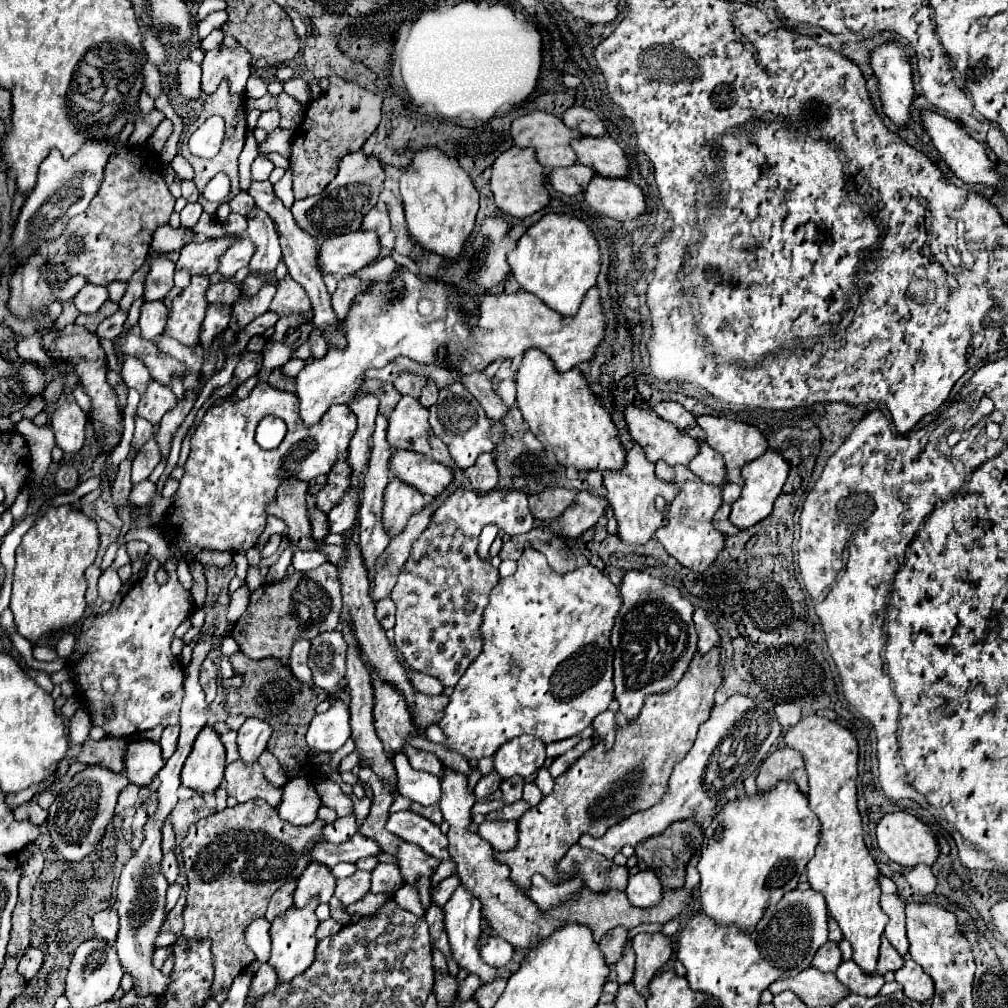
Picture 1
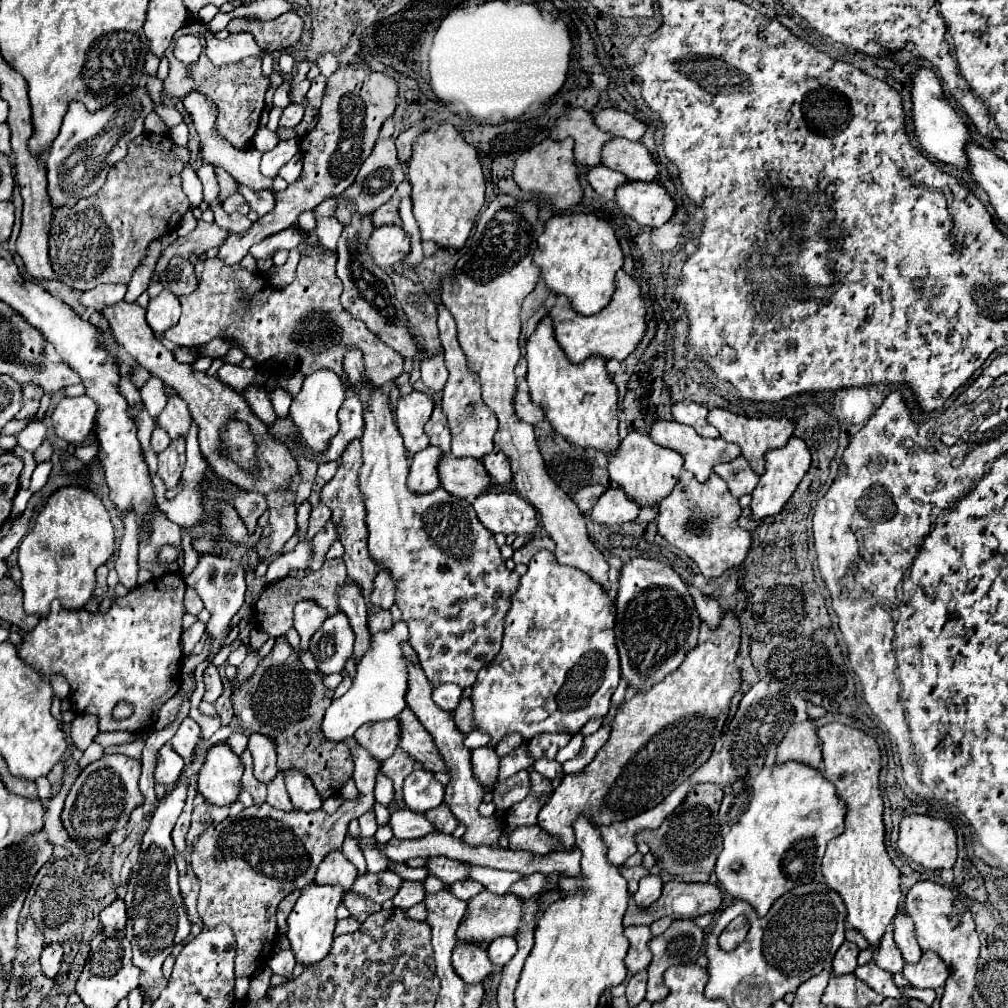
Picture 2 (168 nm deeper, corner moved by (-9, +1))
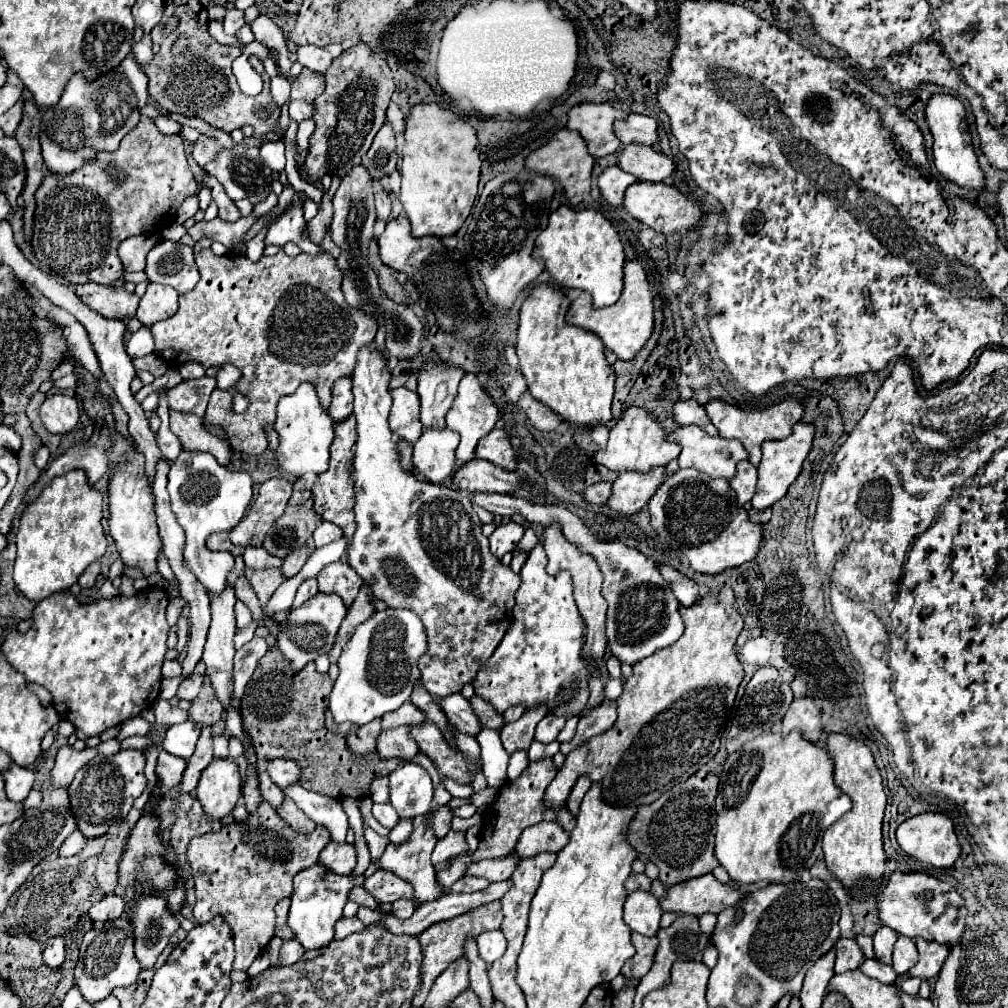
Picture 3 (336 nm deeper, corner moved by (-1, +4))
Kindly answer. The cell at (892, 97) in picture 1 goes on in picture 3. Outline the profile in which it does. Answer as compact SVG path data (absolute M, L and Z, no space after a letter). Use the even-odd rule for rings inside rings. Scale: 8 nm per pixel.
M937 94L937 96L931 96L929 104L927 104L927 110L925 110L925 116L927 116L927 122L929 122L929 130L933 134L933 156L935 156L935 166L939 170L939 174L961 186L961 188L967 188L967 190L977 190L981 192L985 188L985 174L977 162L977 156L975 156L975 150L973 150L973 140L971 140L971 132L969 128L963 128L965 126L965 108L963 104L953 98L953 96L945 96L945 94Z

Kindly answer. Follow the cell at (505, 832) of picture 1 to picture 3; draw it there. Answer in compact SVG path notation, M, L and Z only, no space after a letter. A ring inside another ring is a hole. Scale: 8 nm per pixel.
M543 822L523 830L517 842L519 858L533 858L541 852L559 852L569 842L569 834L557 822Z

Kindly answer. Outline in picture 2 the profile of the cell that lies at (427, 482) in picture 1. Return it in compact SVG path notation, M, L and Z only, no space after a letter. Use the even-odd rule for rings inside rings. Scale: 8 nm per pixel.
M441 457L439 467L439 481L441 487L455 495L455 497L477 497L479 493L483 493L489 485L491 479L483 467L483 463L479 459L455 459L455 457Z

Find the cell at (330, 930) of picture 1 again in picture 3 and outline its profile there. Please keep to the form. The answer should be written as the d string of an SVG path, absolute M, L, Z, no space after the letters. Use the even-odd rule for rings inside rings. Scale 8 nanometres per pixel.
M353 916L353 918L341 918L339 920L339 924L335 926L335 938L339 940L339 938L347 938L349 934L355 934L355 932L361 932L365 926L363 926L363 922L357 918L357 916Z

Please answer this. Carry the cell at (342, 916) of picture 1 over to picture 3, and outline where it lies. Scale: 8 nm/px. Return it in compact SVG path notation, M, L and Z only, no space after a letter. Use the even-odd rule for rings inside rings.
M355 886L355 888L351 890L351 894L349 894L349 900L355 900L355 902L359 902L361 906L367 906L367 908L371 908L371 910L377 908L377 900L375 900L363 886Z

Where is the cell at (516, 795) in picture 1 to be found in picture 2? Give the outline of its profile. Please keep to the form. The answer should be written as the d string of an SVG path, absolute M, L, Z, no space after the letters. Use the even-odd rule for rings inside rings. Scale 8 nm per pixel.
M519 771L513 777L509 777L505 783L495 783L493 803L497 805L497 811L507 811L515 803L523 801L529 793L531 793L529 771Z

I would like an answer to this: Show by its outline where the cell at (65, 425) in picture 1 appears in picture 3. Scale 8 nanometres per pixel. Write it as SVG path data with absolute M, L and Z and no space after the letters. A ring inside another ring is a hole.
M65 394L47 396L45 402L39 406L39 418L47 432L65 434L79 420L77 400L73 396L65 396Z

